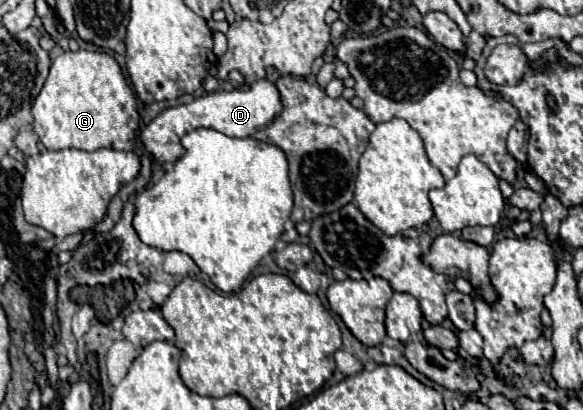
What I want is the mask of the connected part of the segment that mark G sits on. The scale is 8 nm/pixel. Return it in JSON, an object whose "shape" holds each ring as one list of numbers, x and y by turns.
{"shape":[[65,51,53,63,49,79,33,105,33,129,47,149,83,149,101,147,133,151,139,131,137,97,127,85,119,63,97,51]]}

